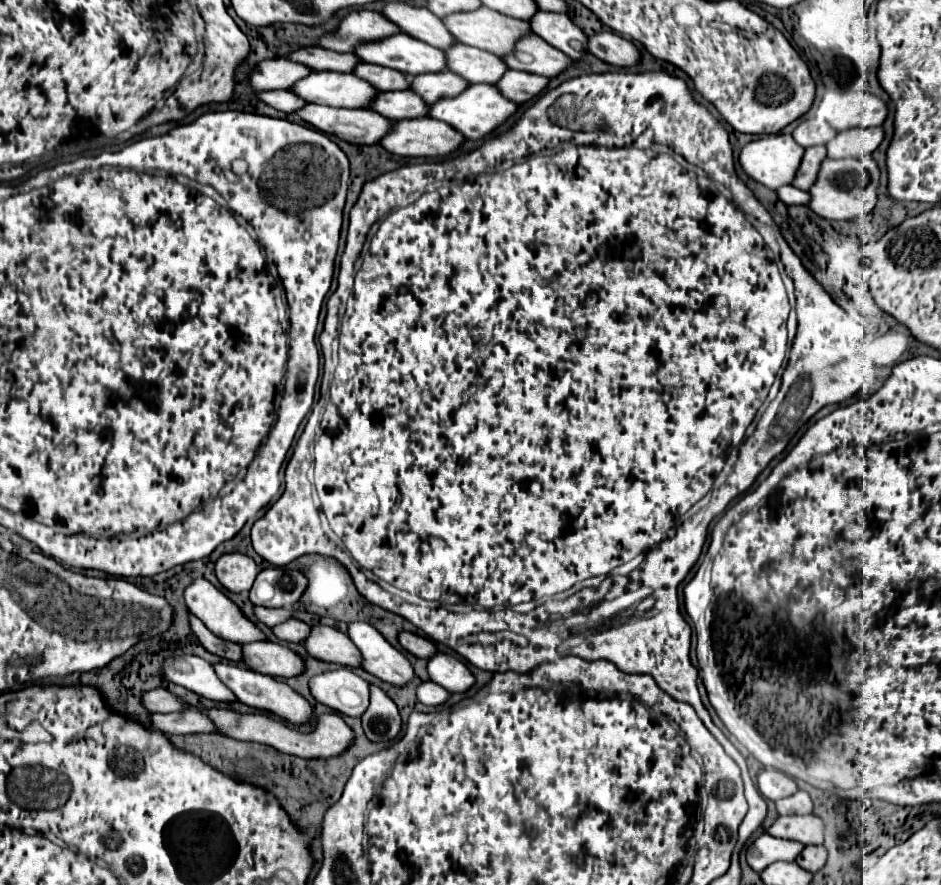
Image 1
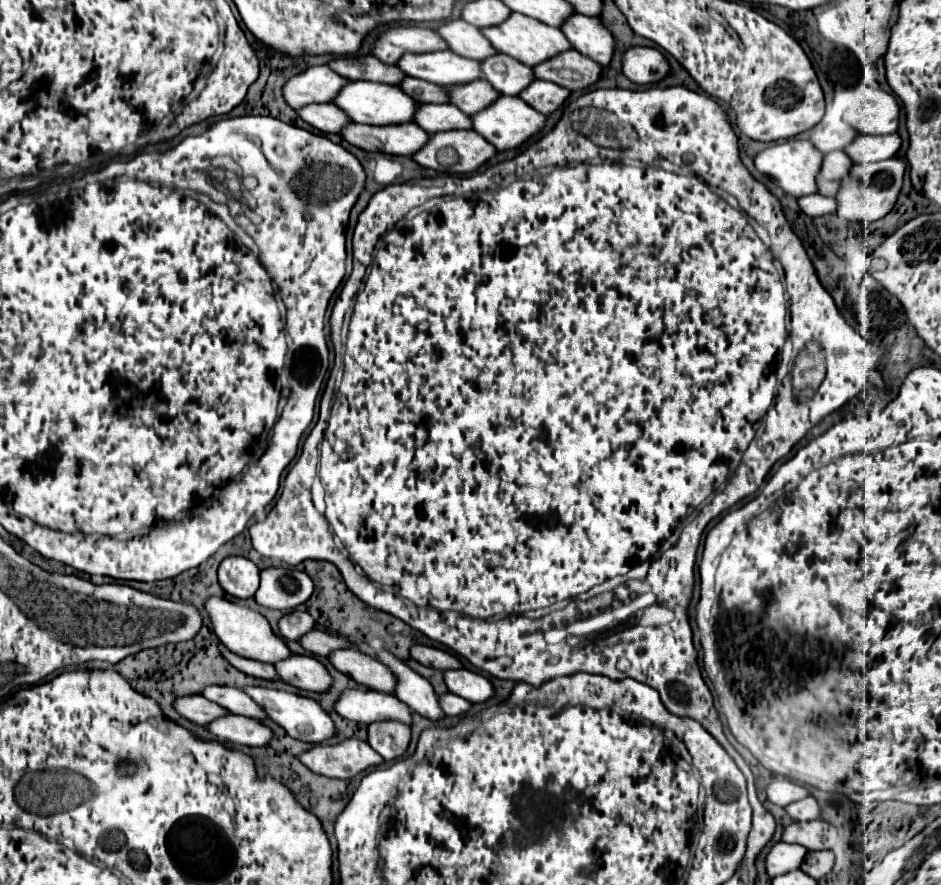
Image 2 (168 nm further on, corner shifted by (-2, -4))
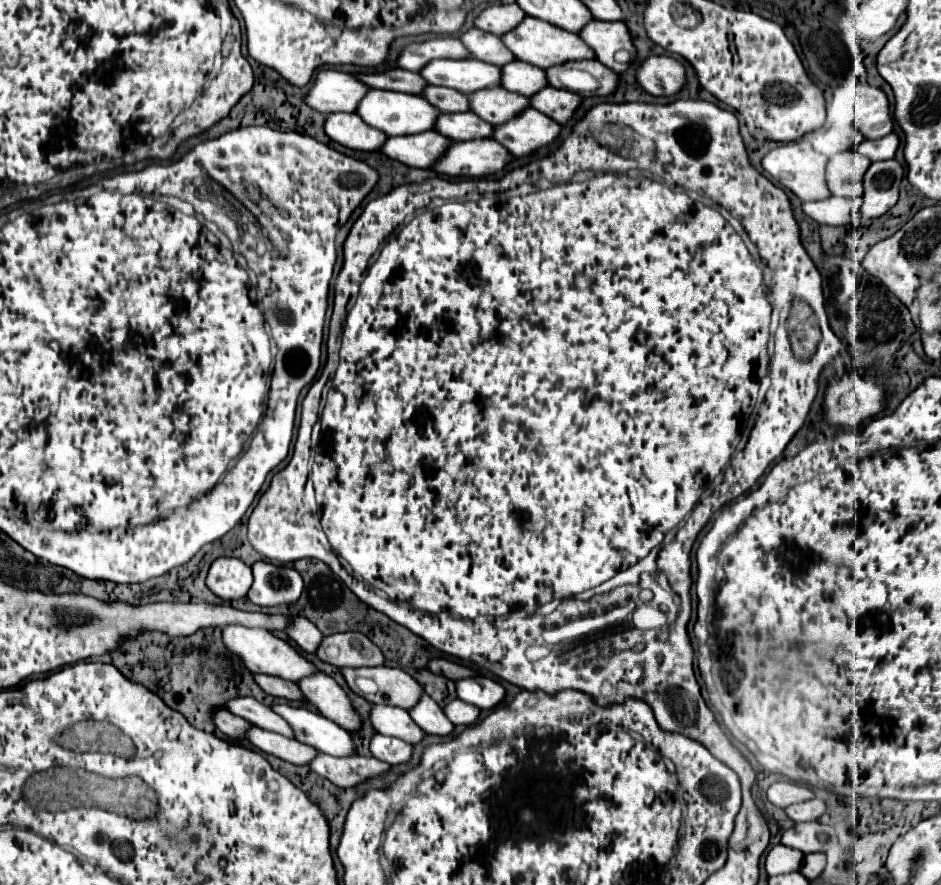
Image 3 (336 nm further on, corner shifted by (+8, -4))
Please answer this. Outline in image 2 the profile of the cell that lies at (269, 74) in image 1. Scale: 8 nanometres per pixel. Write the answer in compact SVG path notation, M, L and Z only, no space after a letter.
M311 66L305 72L291 76L281 92L291 108L299 108L303 104L329 102L331 96L335 96L335 90L339 92L341 84L347 84L347 80L329 66Z

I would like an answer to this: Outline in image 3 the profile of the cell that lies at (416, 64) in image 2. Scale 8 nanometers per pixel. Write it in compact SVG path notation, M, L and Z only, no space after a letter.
M475 58L433 60L421 70L421 76L433 86L449 86L465 94L501 86L501 68Z

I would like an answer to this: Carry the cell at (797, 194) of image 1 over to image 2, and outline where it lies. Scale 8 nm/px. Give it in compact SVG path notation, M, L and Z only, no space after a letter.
M809 194L809 196L799 196L797 198L799 208L815 218L815 216L825 216L825 214L833 214L835 212L835 196L819 196L819 194Z

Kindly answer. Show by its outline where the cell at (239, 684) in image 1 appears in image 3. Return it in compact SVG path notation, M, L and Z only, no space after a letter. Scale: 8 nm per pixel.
M271 706L279 716L283 716L299 742L305 742L313 748L317 748L323 754L335 756L335 758L347 758L357 754L355 742L347 730L331 722L329 718L321 716L319 712L311 712L307 708L293 708L293 706Z

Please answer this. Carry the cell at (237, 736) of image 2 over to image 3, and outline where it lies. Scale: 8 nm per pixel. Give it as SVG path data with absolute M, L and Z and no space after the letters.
M253 726L247 732L247 740L253 746L257 746L261 752L273 754L273 756L277 756L285 762L297 764L297 766L311 764L313 758L319 754L315 748L311 748L307 744L301 744L299 740L291 740L291 738L285 738L281 734L269 732L269 730L261 730L257 726Z

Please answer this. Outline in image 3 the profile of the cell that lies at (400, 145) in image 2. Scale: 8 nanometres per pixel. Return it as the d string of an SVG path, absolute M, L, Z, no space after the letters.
M429 130L411 136L393 136L383 144L381 152L411 168L433 168L433 164L449 150L449 146L451 138Z

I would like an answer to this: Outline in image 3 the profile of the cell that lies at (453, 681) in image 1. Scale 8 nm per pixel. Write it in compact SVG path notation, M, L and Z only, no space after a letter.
M477 676L477 678L467 678L457 684L457 694L463 702L475 704L481 710L491 710L505 698L505 688L487 676Z

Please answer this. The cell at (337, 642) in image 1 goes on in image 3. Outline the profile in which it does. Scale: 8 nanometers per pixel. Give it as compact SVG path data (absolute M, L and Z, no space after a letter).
M387 666L343 668L341 672L343 672L349 688L353 692L357 692L357 694L361 694L361 692L359 692L355 680L357 678L371 678L379 686L379 692L363 694L363 698L373 702L373 704L389 704L389 706L397 706L397 708L409 710L425 694L421 684L417 684L417 680L411 678L407 672L403 672L401 668L387 668Z

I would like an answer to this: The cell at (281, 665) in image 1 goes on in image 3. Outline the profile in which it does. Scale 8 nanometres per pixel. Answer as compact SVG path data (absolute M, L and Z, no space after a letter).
M313 674L299 682L299 688L317 710L349 732L361 730L363 722L343 688L327 674Z

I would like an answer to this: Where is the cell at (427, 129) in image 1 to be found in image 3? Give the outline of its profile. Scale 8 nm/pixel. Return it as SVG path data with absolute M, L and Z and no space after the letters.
M467 140L467 142L453 142L451 148L445 152L443 160L437 162L433 168L439 174L447 176L469 176L469 178L483 178L495 172L501 172L513 156L509 150L499 144L497 140Z

